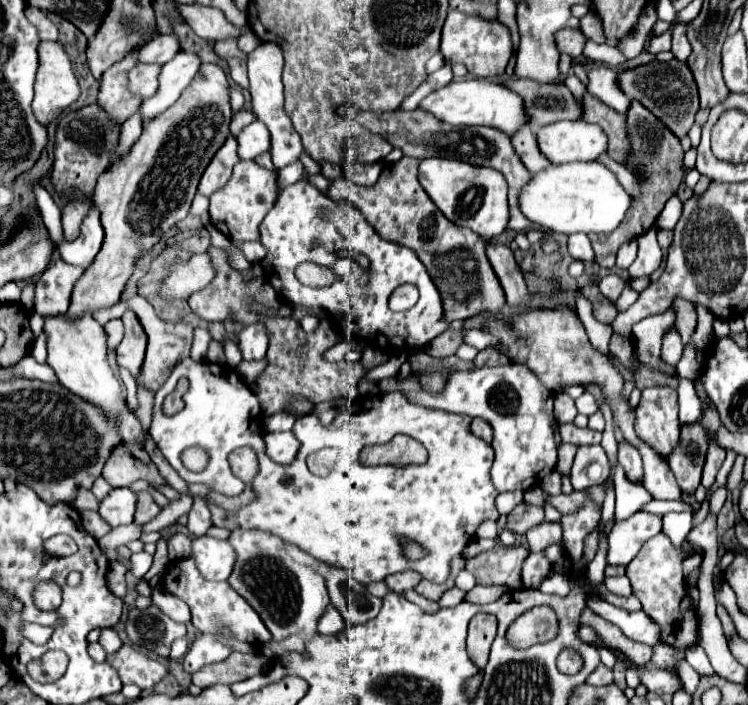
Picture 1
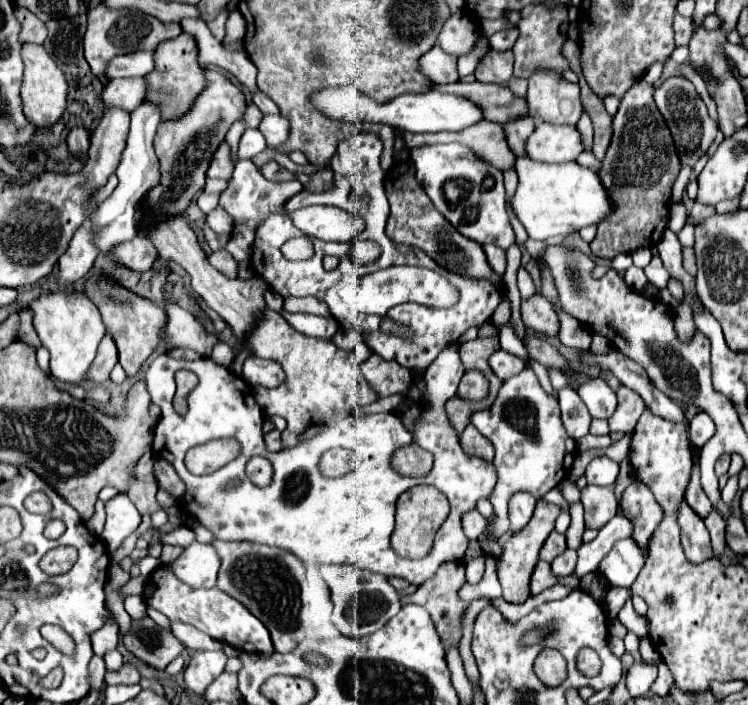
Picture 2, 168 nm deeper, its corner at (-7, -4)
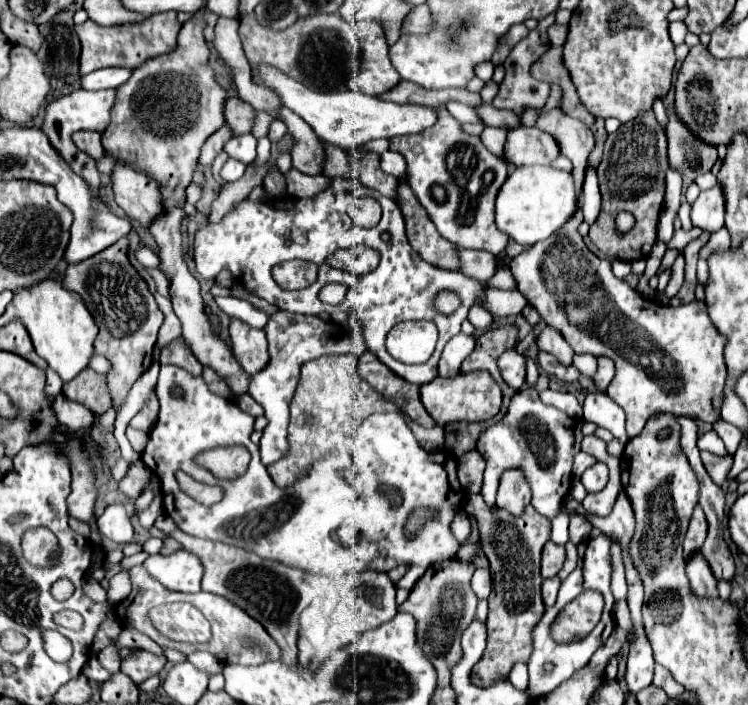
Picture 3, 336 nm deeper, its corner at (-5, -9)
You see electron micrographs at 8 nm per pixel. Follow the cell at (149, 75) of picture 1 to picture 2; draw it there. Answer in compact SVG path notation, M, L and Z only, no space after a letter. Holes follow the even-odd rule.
M144 77L114 79L104 85L100 97L102 97L104 105L114 105L114 107L122 107L126 111L134 111L138 105L144 103L148 87L150 85Z

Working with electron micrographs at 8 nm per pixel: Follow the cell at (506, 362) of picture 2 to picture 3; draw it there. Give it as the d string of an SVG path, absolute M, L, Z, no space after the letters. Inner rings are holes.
M508 350L500 356L498 366L502 370L502 378L508 386L520 390L524 386L526 380L526 360L522 354L518 354L516 350Z

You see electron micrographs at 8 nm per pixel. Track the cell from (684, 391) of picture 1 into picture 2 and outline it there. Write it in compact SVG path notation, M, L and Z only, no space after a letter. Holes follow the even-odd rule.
M696 413L690 419L690 441L698 447L702 447L712 435L714 435L714 421L706 413Z

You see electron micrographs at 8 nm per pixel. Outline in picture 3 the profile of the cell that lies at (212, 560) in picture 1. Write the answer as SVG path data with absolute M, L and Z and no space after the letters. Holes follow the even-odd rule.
M178 550L170 556L150 554L144 560L144 568L168 590L200 592L200 580L202 580L204 568L200 560L186 550Z

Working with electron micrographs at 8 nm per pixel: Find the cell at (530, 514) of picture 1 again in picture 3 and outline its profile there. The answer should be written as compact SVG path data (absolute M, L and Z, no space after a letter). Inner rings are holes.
M506 470L500 476L500 486L498 486L498 494L496 494L496 504L504 510L508 510L510 514L520 516L524 512L524 508L530 504L530 486L524 478L522 470Z

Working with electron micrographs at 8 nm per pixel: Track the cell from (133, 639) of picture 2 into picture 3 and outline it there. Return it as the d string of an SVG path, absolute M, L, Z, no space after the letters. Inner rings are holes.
M138 650L132 656L128 656L126 660L122 660L122 668L120 672L124 672L126 676L132 678L132 682L140 684L146 678L158 674L166 664L166 658L158 658L146 650Z

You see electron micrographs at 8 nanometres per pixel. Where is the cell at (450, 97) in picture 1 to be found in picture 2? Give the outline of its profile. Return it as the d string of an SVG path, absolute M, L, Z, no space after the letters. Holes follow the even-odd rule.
M334 87L334 89L322 89L312 95L312 103L326 113L332 119L340 119L346 123L388 123L394 129L406 129L412 133L436 133L436 131L460 131L468 125L474 125L482 121L482 109L478 105L472 105L470 99L440 91L428 91L418 95L400 95L392 99L390 103L378 103L370 97L366 97L356 87Z

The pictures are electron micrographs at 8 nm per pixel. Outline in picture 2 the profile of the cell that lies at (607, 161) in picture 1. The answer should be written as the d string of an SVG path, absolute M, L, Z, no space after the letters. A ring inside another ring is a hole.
M591 152L581 153L576 159L576 162L584 167L588 167L596 171L598 171L602 166L602 162L597 160Z

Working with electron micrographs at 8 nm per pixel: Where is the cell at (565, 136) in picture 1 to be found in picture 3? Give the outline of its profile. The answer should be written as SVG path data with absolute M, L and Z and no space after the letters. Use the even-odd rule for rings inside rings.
M518 126L508 132L504 144L504 156L514 166L532 166L532 164L550 164L560 156L560 148L554 138L544 134L538 128Z

